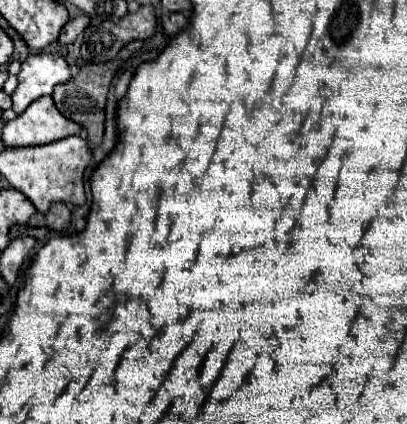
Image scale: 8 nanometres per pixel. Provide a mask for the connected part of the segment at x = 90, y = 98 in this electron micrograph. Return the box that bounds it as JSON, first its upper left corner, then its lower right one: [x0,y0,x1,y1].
[53,61,119,145]

